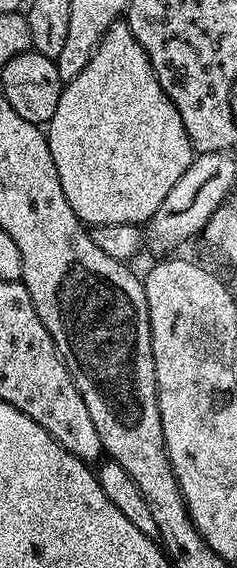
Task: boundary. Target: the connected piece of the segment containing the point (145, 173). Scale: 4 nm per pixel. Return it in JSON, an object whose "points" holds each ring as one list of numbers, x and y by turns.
{"points":[[125,22,110,26,82,72,62,87,59,106,55,106,55,114,47,125,47,135,51,158,59,174,59,186,63,186,67,202,71,202,71,210,75,210,86,226,144,225,155,210,159,210,171,186,183,178,183,170,191,166,195,155,179,110,175,110,159,86,149,56]]}

